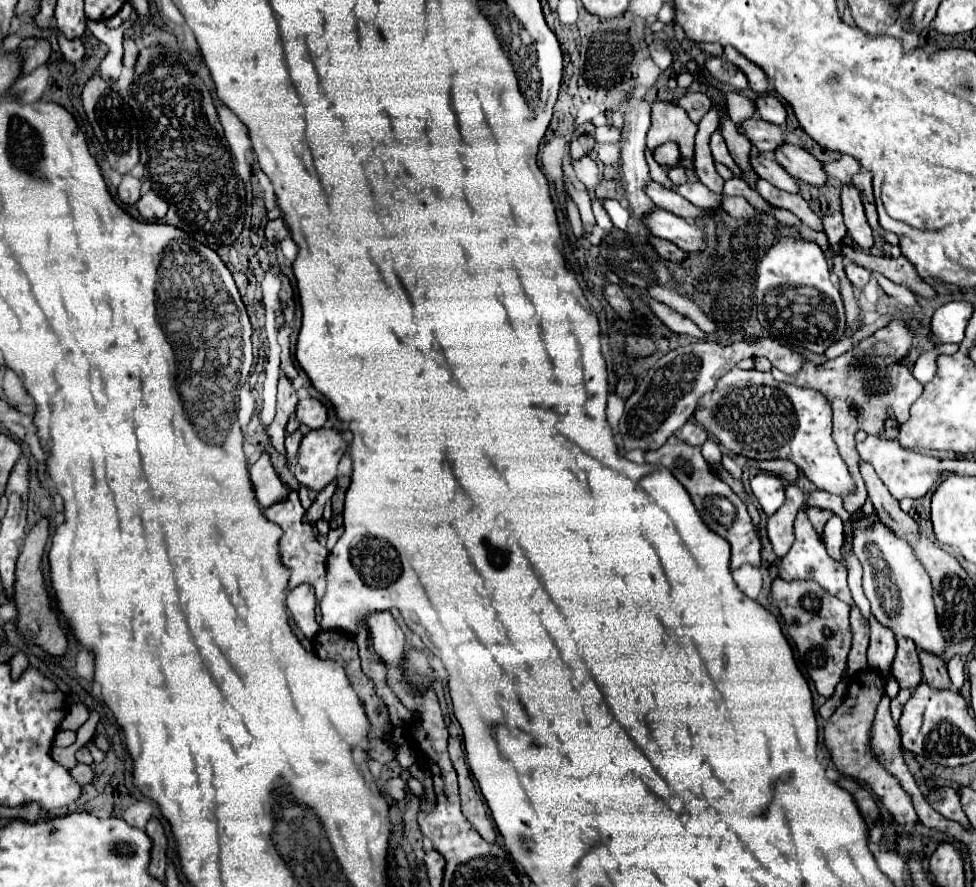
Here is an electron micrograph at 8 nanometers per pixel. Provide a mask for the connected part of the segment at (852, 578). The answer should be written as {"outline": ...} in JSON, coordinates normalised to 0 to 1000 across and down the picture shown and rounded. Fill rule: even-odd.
{"outline":[[[864,617],[862,618],[862,625],[867,632],[869,661],[870,664],[872,664],[874,678],[878,680],[878,684],[882,687],[882,691],[886,693],[886,698],[888,698],[890,702],[892,689],[890,689],[890,678],[888,678],[888,673],[884,671],[884,664],[882,664],[882,636],[874,623],[867,623]]]}

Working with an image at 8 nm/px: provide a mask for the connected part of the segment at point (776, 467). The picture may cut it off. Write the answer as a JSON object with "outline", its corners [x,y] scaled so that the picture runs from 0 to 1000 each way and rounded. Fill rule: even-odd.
{"outline":[[[794,517],[794,520],[784,520],[784,522],[772,522],[772,520],[765,520],[767,526],[780,526],[784,531],[790,531],[794,533],[796,538],[804,540],[806,545],[815,545],[817,538],[819,538],[819,529],[808,522],[808,520],[802,520],[802,517]]]}

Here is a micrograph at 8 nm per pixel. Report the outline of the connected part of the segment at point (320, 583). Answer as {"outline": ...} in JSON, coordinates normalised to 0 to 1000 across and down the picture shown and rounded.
{"outline":[[[298,554],[294,558],[294,563],[274,572],[269,578],[272,578],[272,583],[276,587],[284,590],[292,599],[292,605],[288,605],[288,630],[298,641],[296,664],[300,664],[300,662],[304,662],[308,657],[317,657],[317,660],[323,662],[325,675],[329,675],[331,669],[333,669],[333,630],[335,630],[337,621],[331,614],[327,614],[321,592],[313,587],[313,574],[308,572],[304,554]]]}

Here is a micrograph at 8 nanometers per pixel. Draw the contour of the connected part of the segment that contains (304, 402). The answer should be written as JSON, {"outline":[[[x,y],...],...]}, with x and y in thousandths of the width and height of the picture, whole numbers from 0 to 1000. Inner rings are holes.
{"outline":[[[323,448],[308,450],[304,457],[304,472],[317,484],[327,484],[335,475],[335,459]]]}

